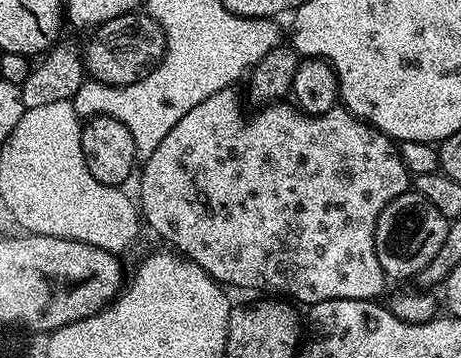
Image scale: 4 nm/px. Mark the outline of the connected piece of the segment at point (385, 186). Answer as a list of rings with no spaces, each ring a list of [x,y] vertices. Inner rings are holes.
[[[230,88],[227,90],[220,90],[215,92],[215,96],[207,96],[207,100],[203,100],[203,104],[195,104],[195,108],[191,108],[191,112],[187,112],[187,116],[183,116],[183,120],[179,120],[179,124],[175,124],[175,128],[171,128],[171,132],[167,132],[167,136],[163,136],[163,141],[160,142],[159,148],[155,148],[155,152],[151,152],[149,158],[144,159],[142,168],[139,170],[139,177],[141,183],[141,193],[139,197],[139,213],[143,219],[144,225],[149,226],[161,238],[166,238],[178,255],[184,256],[189,261],[194,262],[197,266],[201,266],[211,278],[217,282],[229,286],[242,286],[245,290],[265,290],[261,292],[268,292],[273,296],[284,296],[286,299],[292,300],[294,303],[312,304],[315,302],[322,302],[323,300],[339,300],[346,298],[347,300],[359,300],[364,302],[366,300],[380,299],[386,293],[385,282],[387,283],[387,276],[383,272],[383,268],[379,264],[379,256],[375,256],[375,228],[379,220],[379,212],[383,212],[383,208],[387,208],[387,204],[391,204],[391,200],[395,200],[400,194],[406,193],[411,186],[411,175],[409,170],[403,164],[401,159],[401,152],[398,143],[394,139],[389,138],[383,132],[379,132],[374,126],[369,126],[360,118],[356,118],[350,110],[344,108],[334,108],[331,112],[323,112],[322,114],[303,114],[293,104],[270,104],[262,106],[256,111],[257,115],[254,118],[245,118],[245,114],[241,111],[241,102],[237,99],[236,89]],[[174,182],[175,185],[181,186],[181,190],[185,195],[182,198],[169,198],[173,194],[173,190],[169,185]]]

